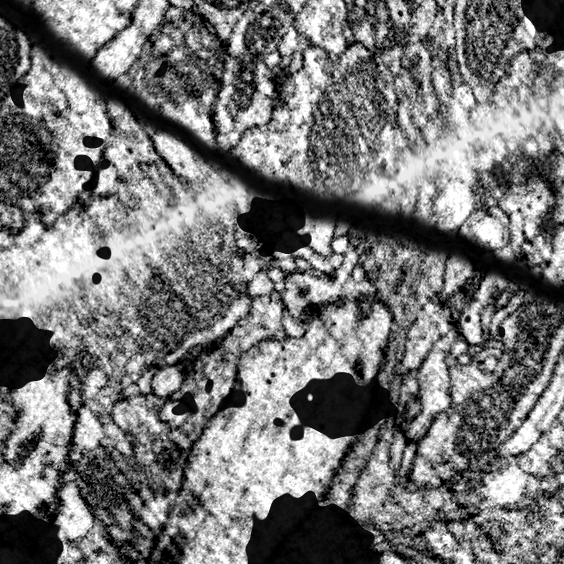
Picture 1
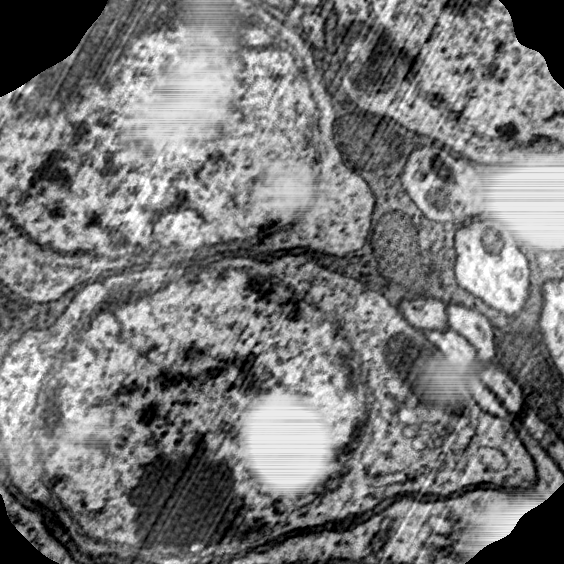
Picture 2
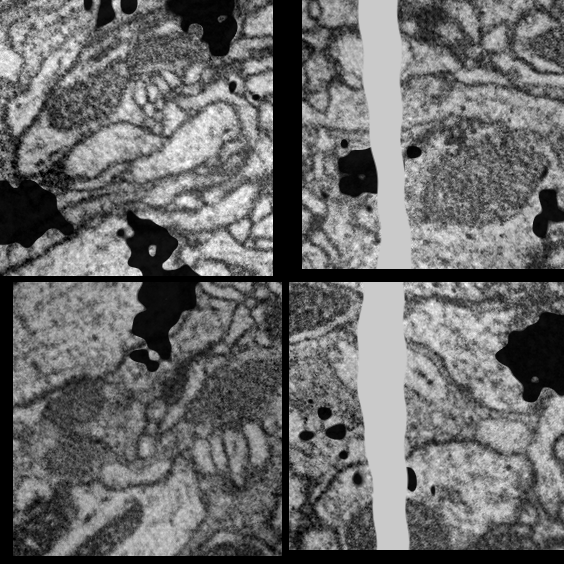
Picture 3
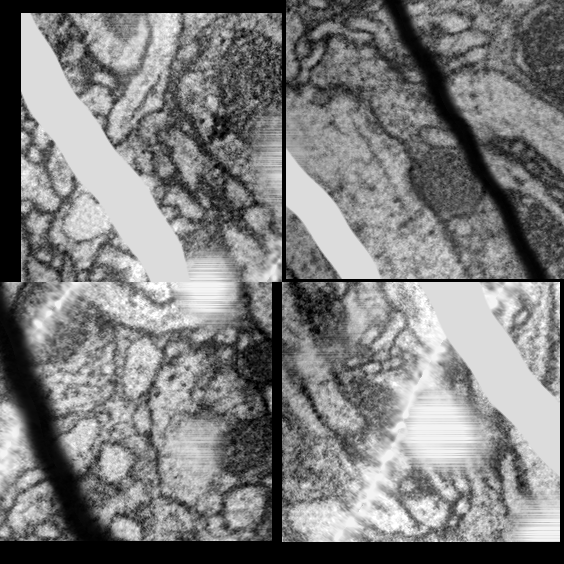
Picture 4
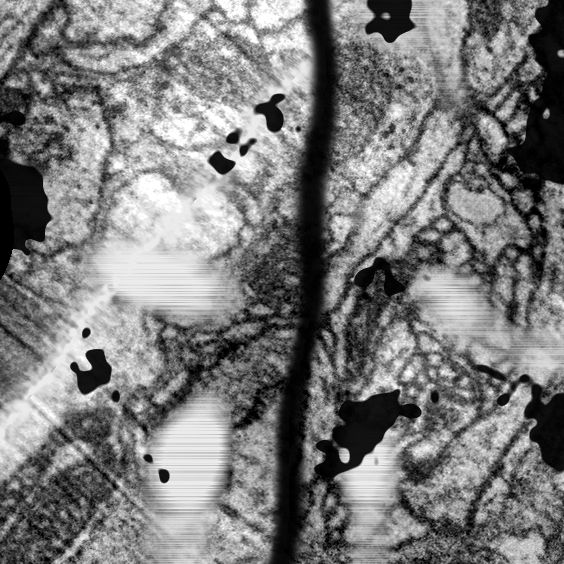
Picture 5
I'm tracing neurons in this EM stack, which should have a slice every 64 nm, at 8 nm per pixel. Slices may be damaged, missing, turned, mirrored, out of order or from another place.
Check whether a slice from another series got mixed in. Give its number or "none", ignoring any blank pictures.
2

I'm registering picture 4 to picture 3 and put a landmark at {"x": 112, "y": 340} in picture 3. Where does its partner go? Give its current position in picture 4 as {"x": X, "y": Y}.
{"x": 379, "y": 148}

